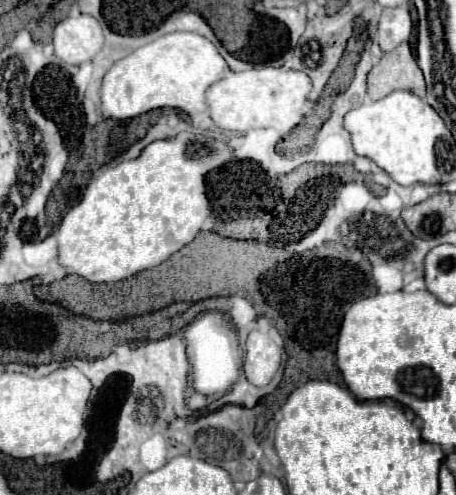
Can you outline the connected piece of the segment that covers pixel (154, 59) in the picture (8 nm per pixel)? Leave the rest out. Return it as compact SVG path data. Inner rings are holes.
M168 33L156 41L142 45L124 59L116 61L104 75L100 87L102 119L130 121L152 109L180 109L188 115L204 113L206 89L224 77L226 61L216 47L198 33Z

